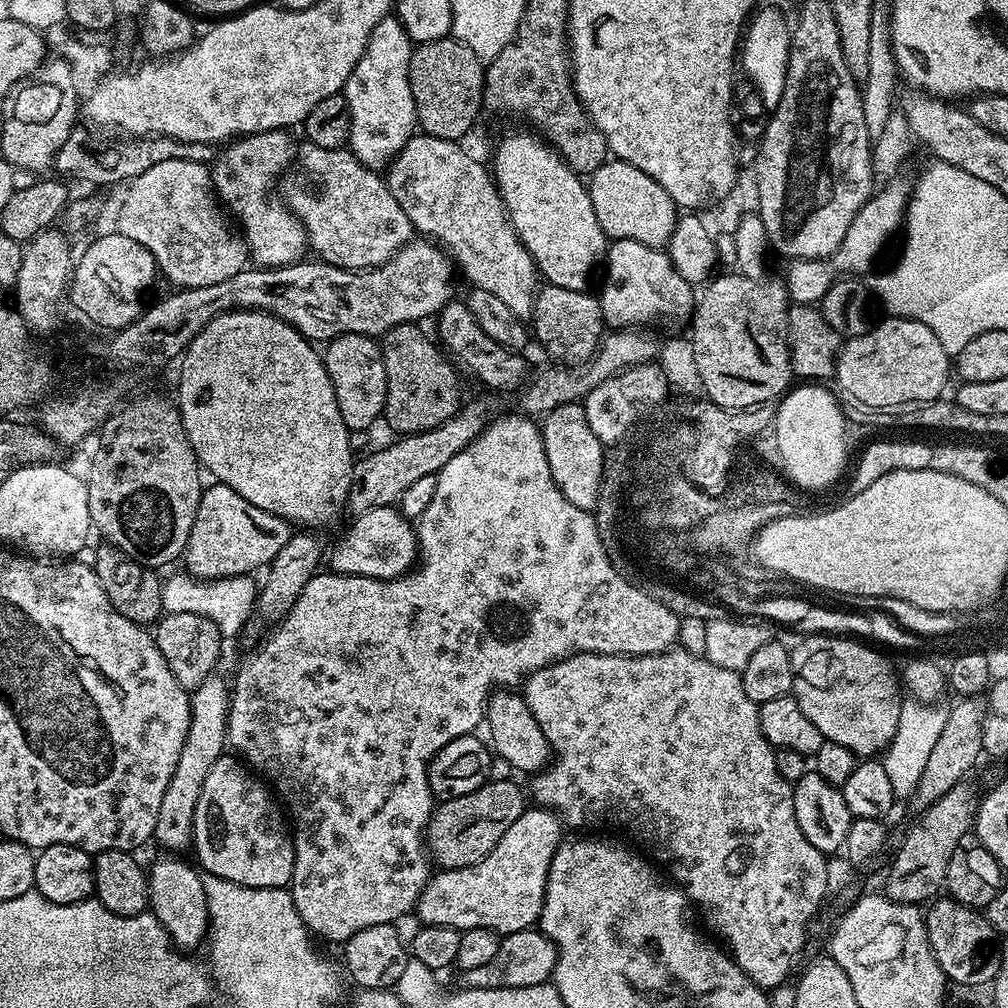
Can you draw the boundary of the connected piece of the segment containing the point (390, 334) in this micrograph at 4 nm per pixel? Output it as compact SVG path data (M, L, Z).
M416 324L394 326L382 337L382 353L388 379L382 420L396 434L415 434L436 428L462 407L460 392L456 389L457 369L453 361L441 351L437 341L433 337L432 341L430 337L424 336L420 328L423 327Z

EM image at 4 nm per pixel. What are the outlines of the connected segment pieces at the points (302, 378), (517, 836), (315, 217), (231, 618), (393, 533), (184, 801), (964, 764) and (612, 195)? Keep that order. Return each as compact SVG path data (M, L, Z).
M233 310L222 312L212 317L212 321L203 328L179 357L180 364L180 400L178 407L182 426L190 446L194 450L200 467L205 473L212 475L213 481L230 486L246 502L254 502L254 506L262 506L270 514L278 514L294 526L303 526L308 530L321 530L328 522L337 516L340 508L345 507L350 490L350 474L354 463L352 456L352 440L350 431L342 415L339 414L338 400L335 398L334 386L331 385L330 374L324 364L324 357L315 352L313 341L308 340L296 328L282 322L268 312L253 312L251 310Z
M539 806L525 807L522 818L515 820L502 834L498 846L482 862L465 868L440 870L429 879L428 885L422 890L420 900L414 909L420 915L421 925L450 926L467 930L469 928L491 928L493 932L507 934L526 930L539 921L542 906L546 898L546 878L550 874L550 862L554 862L554 854L562 839L562 821L549 808Z
M304 142L299 145L290 171L283 177L282 203L302 222L308 235L309 249L317 252L319 259L339 268L363 270L385 264L399 248L413 239L414 229L406 210L398 206L398 198L390 194L388 181L377 169L367 168L347 147L326 150L322 146Z
M180 570L177 576L165 579L161 587L161 602L165 613L202 614L202 618L210 618L214 626L218 626L221 637L236 636L254 616L258 584L252 581L251 575L227 576L221 580L201 580L187 571Z
M393 506L390 508L379 508L378 510L366 510L366 514L355 517L351 522L352 525L344 532L344 537L337 542L332 548L332 553L327 553L326 564L329 569L333 572L338 572L342 576L365 576L366 578L374 578L375 580L396 580L399 576L406 576L412 571L414 565L418 560L418 545L416 543L416 529L414 527L413 521L408 521L402 513L399 512L399 507Z
M213 674L206 678L206 682L202 682L202 686L191 689L190 695L190 730L186 734L186 742L182 742L178 766L174 766L174 774L170 774L166 794L162 794L162 806L158 806L158 822L152 831L155 843L160 843L164 847L163 851L168 854L184 854L184 851L192 848L194 809L198 806L202 786L214 762L225 755L228 739L229 681L224 681L219 674Z
M960 698L953 708L947 709L946 726L942 726L942 735L934 745L934 751L926 762L926 770L916 787L914 803L917 809L923 810L931 806L938 797L946 794L955 784L961 783L964 776L979 760L982 760L982 726L986 715L986 704L980 698Z
M609 158L605 164L598 166L598 170L590 173L586 187L594 206L594 218L598 218L598 226L602 226L609 241L642 242L659 249L670 242L670 234L674 234L678 219L676 203L670 194L666 194L666 190L662 190L662 186L658 186L658 182L654 182L654 178L650 178L650 174L642 174L638 166Z

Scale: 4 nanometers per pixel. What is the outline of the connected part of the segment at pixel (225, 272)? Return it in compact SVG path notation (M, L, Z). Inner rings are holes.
M167 159L158 162L138 178L129 181L127 188L116 214L115 231L150 250L159 273L163 277L165 275L175 287L186 289L216 285L248 266L248 244L241 231L231 230L229 217L221 208L212 184L211 169L203 161Z

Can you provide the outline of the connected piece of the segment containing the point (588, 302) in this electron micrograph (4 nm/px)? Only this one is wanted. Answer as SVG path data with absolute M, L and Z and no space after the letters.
M545 283L536 293L530 321L535 343L537 340L556 359L553 361L561 365L583 364L595 354L596 349L600 347L600 341L606 335L600 301L590 293L588 290L565 290L563 286L554 286L550 283Z

